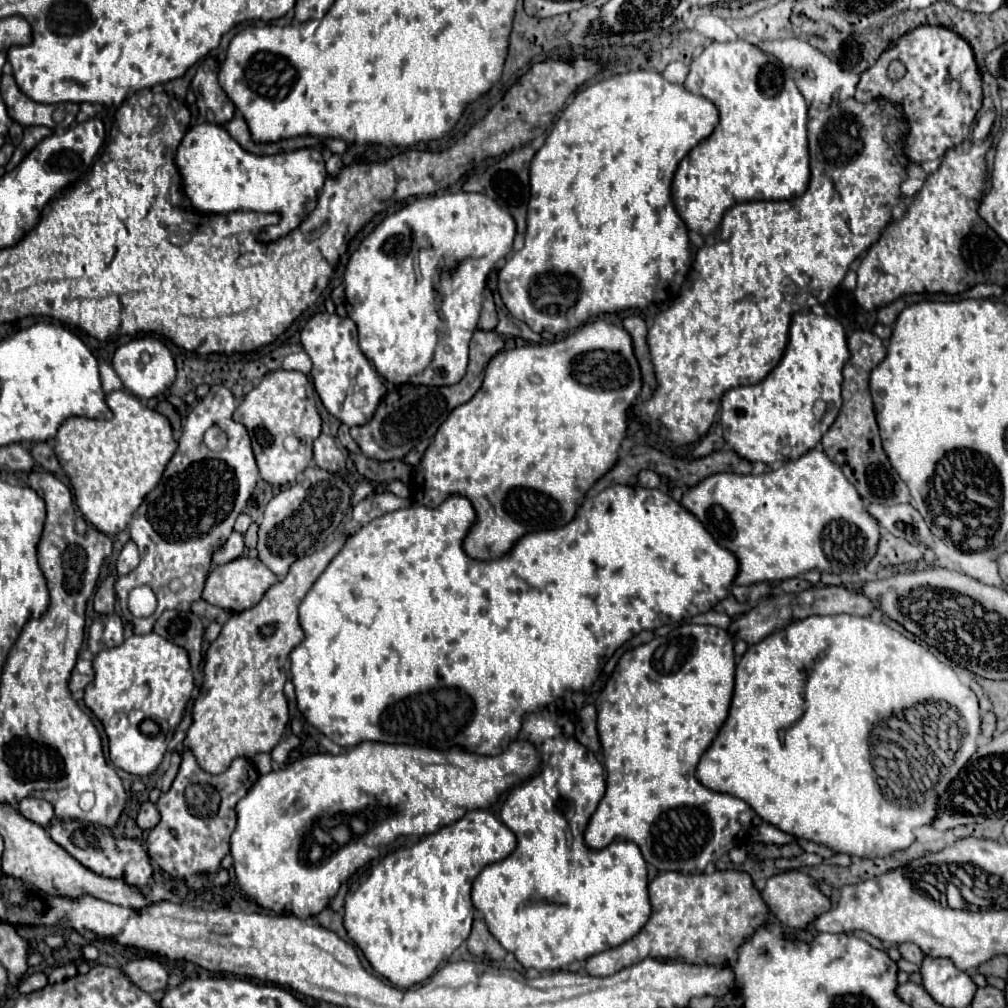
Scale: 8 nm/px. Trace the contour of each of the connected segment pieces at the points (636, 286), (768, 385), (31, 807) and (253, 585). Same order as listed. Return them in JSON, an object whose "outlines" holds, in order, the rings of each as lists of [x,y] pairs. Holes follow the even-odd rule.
{"outlines":[[[[637,70],[629,74],[617,74],[609,80],[597,82],[585,90],[581,90],[573,102],[561,112],[553,132],[541,146],[541,150],[533,156],[529,166],[530,199],[527,208],[527,227],[525,231],[525,246],[519,252],[513,252],[513,256],[505,262],[505,266],[499,270],[499,296],[507,310],[521,322],[525,322],[533,332],[567,332],[573,330],[587,320],[591,320],[599,314],[611,314],[617,310],[627,308],[647,308],[649,304],[661,304],[669,298],[673,298],[691,264],[689,258],[689,238],[687,238],[687,226],[677,216],[675,206],[671,202],[671,180],[677,170],[677,164],[687,156],[691,148],[695,148],[701,140],[705,140],[713,128],[719,122],[719,112],[713,102],[709,102],[703,96],[695,96],[687,92],[679,84],[667,82],[659,72],[649,70]]],[[[797,312],[791,316],[789,324],[789,342],[785,346],[781,362],[755,386],[737,386],[727,390],[721,396],[721,428],[725,442],[749,462],[773,464],[777,460],[795,460],[807,450],[815,448],[821,436],[835,422],[841,408],[841,370],[850,358],[847,350],[847,338],[843,326],[831,316],[817,316],[813,312]],[[817,400],[825,402],[825,412],[815,414],[813,406]]],[[[23,798],[19,802],[19,812],[39,826],[47,826],[53,818],[53,806],[41,798]]],[[[241,556],[229,564],[223,564],[223,566],[217,566],[215,570],[211,570],[201,598],[213,606],[219,606],[219,608],[225,608],[231,612],[243,612],[243,610],[255,606],[263,598],[263,594],[277,582],[279,582],[279,578],[259,558]]]]}

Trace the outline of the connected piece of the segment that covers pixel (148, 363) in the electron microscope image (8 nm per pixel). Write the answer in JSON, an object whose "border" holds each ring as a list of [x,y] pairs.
{"border":[[[143,336],[143,338],[131,340],[129,344],[123,344],[121,348],[117,348],[113,356],[113,368],[119,374],[125,390],[139,398],[155,398],[163,394],[173,384],[175,374],[177,374],[171,350],[165,346],[163,340],[155,336]]]}

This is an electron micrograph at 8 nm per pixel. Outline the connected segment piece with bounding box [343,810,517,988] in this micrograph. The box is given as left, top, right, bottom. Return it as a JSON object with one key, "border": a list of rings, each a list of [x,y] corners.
{"border":[[[471,810],[461,820],[427,834],[411,848],[399,848],[387,854],[371,868],[367,880],[353,894],[345,896],[343,926],[347,936],[363,950],[373,970],[385,976],[393,986],[411,988],[421,984],[437,970],[443,958],[449,958],[451,952],[467,940],[473,922],[471,882],[475,876],[487,864],[507,858],[515,846],[515,834],[503,826],[499,818],[487,810]]]}

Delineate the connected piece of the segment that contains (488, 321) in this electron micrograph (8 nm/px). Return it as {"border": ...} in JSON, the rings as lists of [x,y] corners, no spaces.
{"border":[[[485,294],[485,302],[483,302],[483,312],[479,318],[479,328],[481,330],[493,330],[497,326],[497,310],[495,310],[495,302],[491,294]]]}

